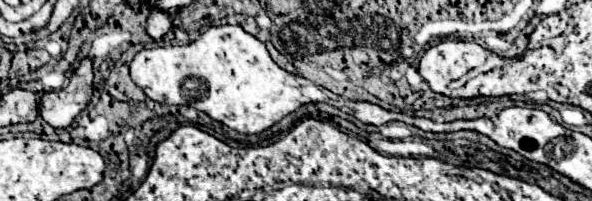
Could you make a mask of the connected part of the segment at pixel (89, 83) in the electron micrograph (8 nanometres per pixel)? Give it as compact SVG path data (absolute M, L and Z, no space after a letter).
M84 58L71 75L67 87L43 93L39 113L55 129L69 127L71 121L87 107L91 95L93 95L93 67L91 60Z

